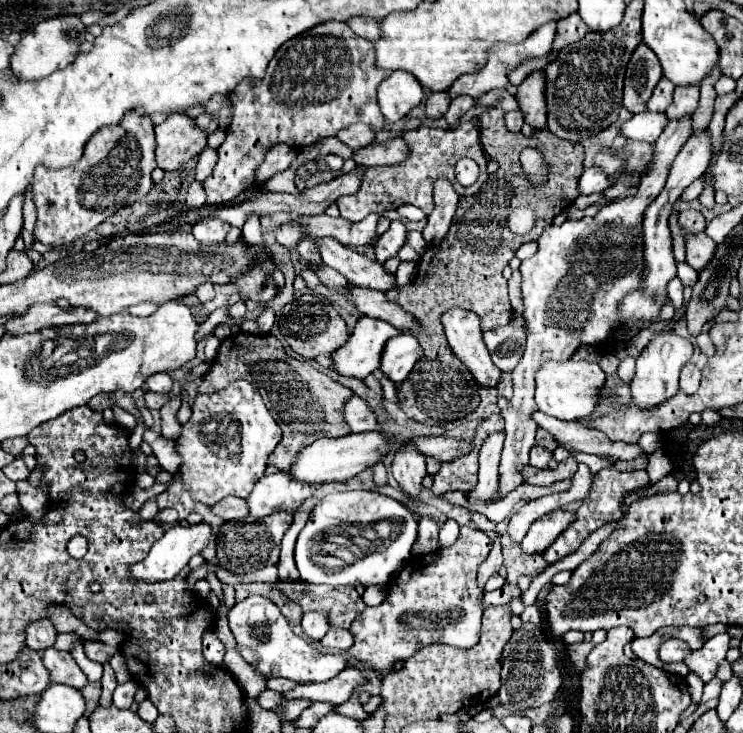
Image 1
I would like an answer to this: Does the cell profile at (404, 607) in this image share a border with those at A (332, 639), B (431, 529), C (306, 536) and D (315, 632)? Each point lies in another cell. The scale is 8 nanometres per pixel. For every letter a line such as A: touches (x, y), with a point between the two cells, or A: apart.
A: touches (353, 638)
B: touches (428, 553)
C: touches (401, 570)
D: apart

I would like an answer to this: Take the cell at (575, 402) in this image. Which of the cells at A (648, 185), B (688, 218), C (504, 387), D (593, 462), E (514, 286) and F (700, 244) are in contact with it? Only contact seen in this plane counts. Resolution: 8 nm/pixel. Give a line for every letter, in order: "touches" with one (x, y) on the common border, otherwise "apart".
A: touches (536, 373)
B: apart
C: apart
D: apart
E: apart
F: apart

